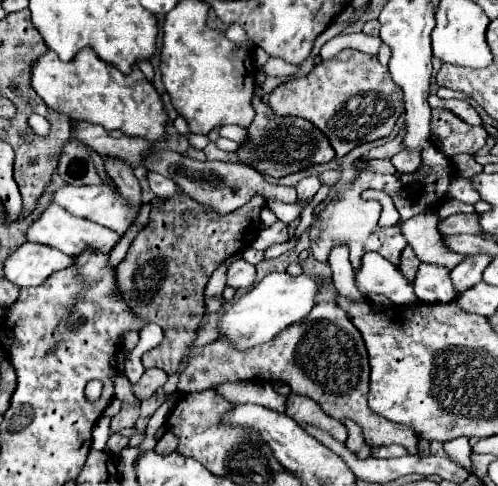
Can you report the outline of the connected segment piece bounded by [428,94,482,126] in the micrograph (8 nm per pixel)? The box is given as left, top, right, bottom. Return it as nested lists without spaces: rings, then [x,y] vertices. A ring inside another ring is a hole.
[[[432,94],[432,96],[428,98],[428,102],[430,102],[432,108],[446,108],[454,112],[459,118],[468,122],[468,124],[472,124],[472,126],[480,126],[480,124],[482,124],[478,112],[468,104],[468,100],[442,99],[438,98],[436,94]]]

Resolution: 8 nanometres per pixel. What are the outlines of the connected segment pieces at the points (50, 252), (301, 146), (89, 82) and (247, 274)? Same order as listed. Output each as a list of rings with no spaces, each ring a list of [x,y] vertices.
[[[24,242],[6,258],[4,278],[16,286],[38,286],[52,272],[72,266],[72,258],[44,244]]]
[[[254,94],[252,98],[252,106],[254,106],[254,120],[248,126],[248,138],[244,142],[244,146],[238,146],[236,156],[238,160],[242,160],[244,164],[248,164],[250,168],[256,168],[262,174],[274,176],[274,178],[282,178],[288,174],[294,174],[298,170],[304,170],[308,166],[314,164],[322,164],[322,162],[330,162],[336,154],[328,142],[328,138],[308,120],[296,118],[296,116],[278,116],[260,94]]]
[[[82,48],[82,52],[78,52],[78,56],[74,56],[70,62],[58,60],[52,50],[38,56],[30,64],[30,86],[48,108],[60,114],[68,114],[72,120],[100,124],[106,130],[118,128],[128,136],[144,136],[150,142],[156,142],[164,136],[168,116],[164,114],[158,92],[146,80],[142,70],[134,66],[130,74],[122,74],[112,64],[98,60],[90,48]]]
[[[238,258],[234,260],[228,270],[226,270],[226,286],[240,290],[240,288],[250,288],[254,284],[256,278],[256,270],[252,264],[248,264],[246,260]]]

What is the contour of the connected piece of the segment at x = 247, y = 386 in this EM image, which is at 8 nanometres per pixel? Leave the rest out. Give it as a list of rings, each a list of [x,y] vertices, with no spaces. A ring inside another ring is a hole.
[[[254,382],[220,384],[214,390],[232,404],[252,402],[252,404],[262,404],[262,406],[276,410],[276,412],[284,412],[284,396],[274,392],[270,382],[264,382],[264,384],[254,384]]]

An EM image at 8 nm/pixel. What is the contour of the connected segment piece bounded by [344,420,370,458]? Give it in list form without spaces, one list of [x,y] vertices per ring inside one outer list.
[[[346,420],[344,424],[346,424],[348,432],[350,432],[350,436],[348,436],[348,450],[352,450],[358,458],[368,458],[370,456],[370,446],[366,446],[360,426],[350,422],[350,420]]]

